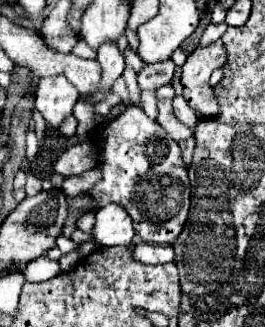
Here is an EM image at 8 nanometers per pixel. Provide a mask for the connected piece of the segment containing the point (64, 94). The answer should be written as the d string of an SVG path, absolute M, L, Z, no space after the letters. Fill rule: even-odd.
M50 75L38 81L34 101L46 123L56 129L64 117L72 115L72 107L78 97L78 89L64 75Z

